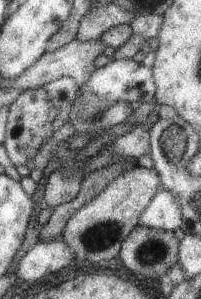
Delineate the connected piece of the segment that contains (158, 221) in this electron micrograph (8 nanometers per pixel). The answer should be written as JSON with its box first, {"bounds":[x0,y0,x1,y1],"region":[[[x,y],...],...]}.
{"bounds":[139,189,184,232],"region":[[[160,189],[155,199],[144,209],[139,225],[174,232],[184,224],[182,213],[183,209],[180,207],[178,197],[170,191]]]}

